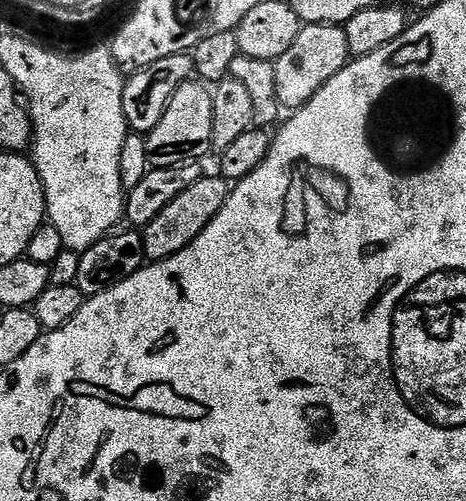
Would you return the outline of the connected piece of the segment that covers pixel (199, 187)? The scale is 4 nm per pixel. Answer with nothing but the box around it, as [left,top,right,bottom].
[143,174,229,262]

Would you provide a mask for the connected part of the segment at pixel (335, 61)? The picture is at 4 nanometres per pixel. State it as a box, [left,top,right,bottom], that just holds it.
[274,24,350,110]

